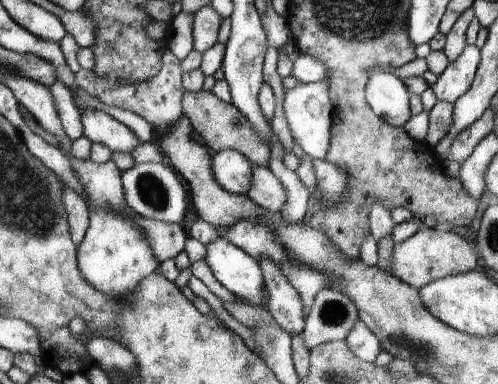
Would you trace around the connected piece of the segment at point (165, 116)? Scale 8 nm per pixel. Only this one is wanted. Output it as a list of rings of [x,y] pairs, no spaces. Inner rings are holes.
[[[166,48],[165,54],[161,59],[163,68],[158,75],[141,83],[133,85],[122,85],[110,79],[98,76],[92,70],[80,69],[76,74],[76,80],[80,89],[84,89],[93,97],[101,100],[105,105],[118,107],[147,120],[154,128],[154,140],[158,141],[164,136],[175,120],[178,120],[183,114],[183,96],[186,90],[183,87],[183,72],[181,60],[169,48]]]

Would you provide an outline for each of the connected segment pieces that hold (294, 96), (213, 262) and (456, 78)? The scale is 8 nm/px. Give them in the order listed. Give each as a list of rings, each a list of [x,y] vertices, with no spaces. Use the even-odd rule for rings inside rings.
[[[326,78],[315,83],[300,83],[285,92],[283,109],[295,142],[313,159],[325,159],[330,144],[333,104],[331,84]]]
[[[220,236],[206,248],[204,260],[222,286],[250,305],[266,304],[263,269],[255,257]]]
[[[467,44],[462,54],[454,62],[449,62],[439,79],[430,86],[439,100],[455,103],[472,86],[480,61],[481,49]]]

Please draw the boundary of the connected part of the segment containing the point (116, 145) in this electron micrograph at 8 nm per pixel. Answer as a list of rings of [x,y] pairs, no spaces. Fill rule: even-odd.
[[[84,107],[81,110],[83,136],[93,143],[106,145],[112,152],[131,152],[141,142],[135,132],[109,115],[104,109]]]

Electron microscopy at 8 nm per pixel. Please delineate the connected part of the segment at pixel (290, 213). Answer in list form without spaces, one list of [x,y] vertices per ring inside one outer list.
[[[274,158],[270,171],[280,180],[286,200],[279,210],[286,223],[298,223],[305,217],[309,196],[312,194],[294,171],[289,171],[283,160]]]

